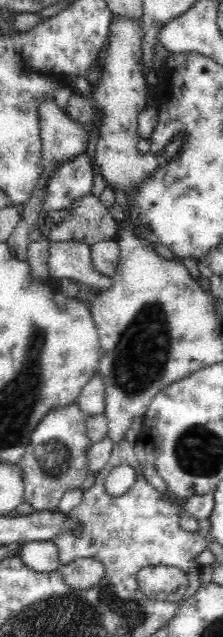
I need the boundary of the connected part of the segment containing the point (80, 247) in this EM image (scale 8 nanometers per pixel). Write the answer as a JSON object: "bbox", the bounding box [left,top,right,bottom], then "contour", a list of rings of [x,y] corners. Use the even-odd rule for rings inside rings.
{"bbox":[48,240,111,291],"contour":[[[81,240],[56,241],[48,246],[48,268],[54,280],[72,279],[87,283],[98,291],[107,290],[111,278],[100,274],[92,262],[92,244]]]}

